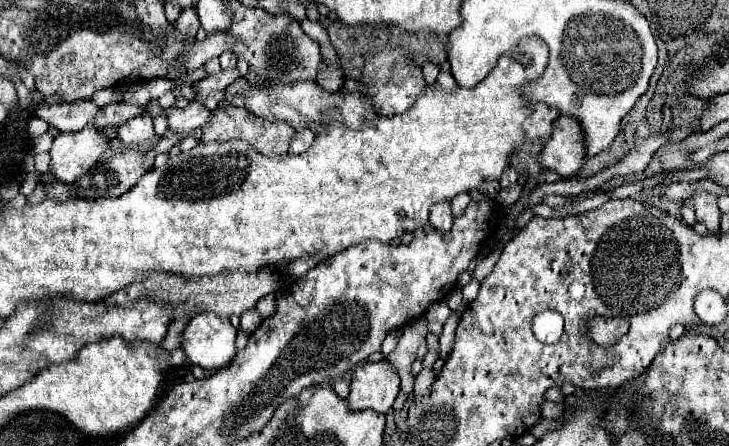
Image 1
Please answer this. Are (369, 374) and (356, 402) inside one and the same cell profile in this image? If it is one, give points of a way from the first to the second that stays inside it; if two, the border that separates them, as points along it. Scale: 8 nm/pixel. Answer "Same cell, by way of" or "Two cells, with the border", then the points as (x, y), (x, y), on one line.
Same cell, by way of (360, 385), (355, 393)

